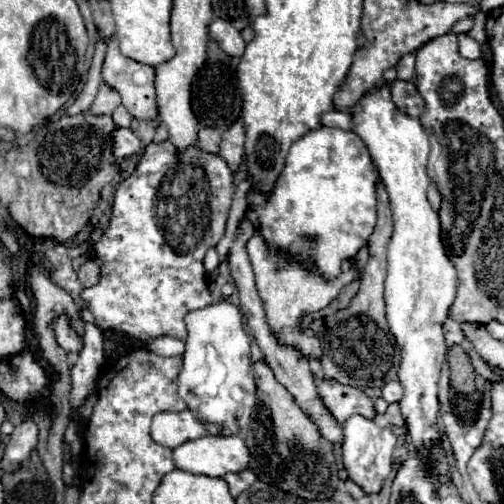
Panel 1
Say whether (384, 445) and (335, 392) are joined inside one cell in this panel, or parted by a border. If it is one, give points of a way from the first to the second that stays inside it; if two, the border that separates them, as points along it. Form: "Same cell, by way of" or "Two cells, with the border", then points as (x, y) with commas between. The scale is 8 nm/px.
Two cells, with the border (343, 424), (346, 422), (346, 419), (349, 419), (352, 415), (355, 414), (363, 415), (365, 418), (376, 420)

